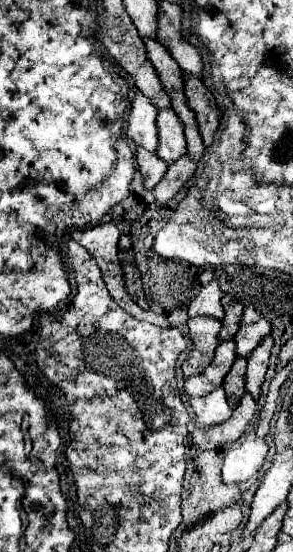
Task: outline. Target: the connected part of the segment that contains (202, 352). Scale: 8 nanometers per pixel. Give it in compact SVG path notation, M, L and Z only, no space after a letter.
M197 316L197 318L189 318L187 326L189 326L189 338L193 342L193 348L187 360L183 362L181 370L185 376L193 376L193 374L201 374L211 364L213 352L219 342L217 336L221 330L221 322L209 316Z

